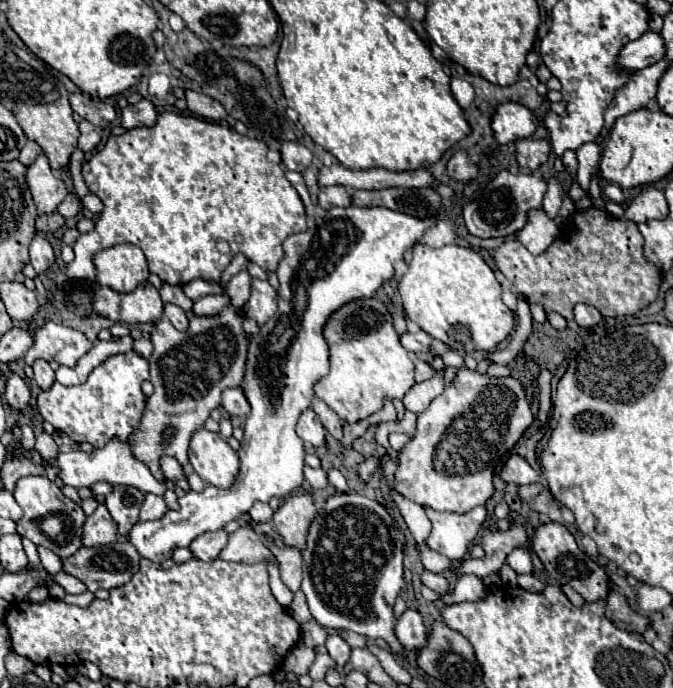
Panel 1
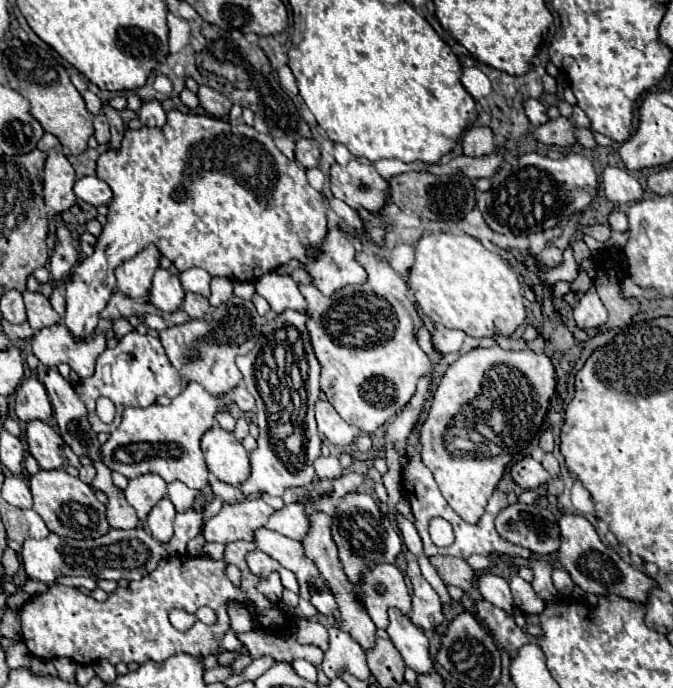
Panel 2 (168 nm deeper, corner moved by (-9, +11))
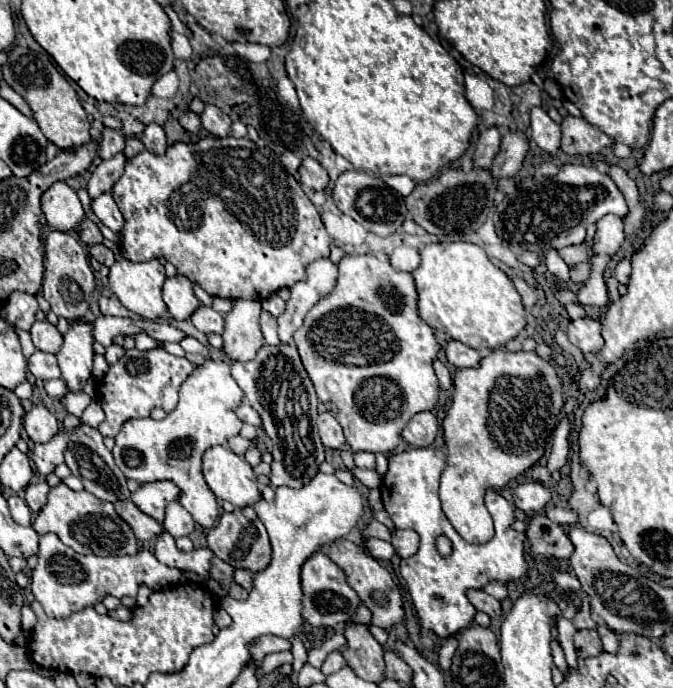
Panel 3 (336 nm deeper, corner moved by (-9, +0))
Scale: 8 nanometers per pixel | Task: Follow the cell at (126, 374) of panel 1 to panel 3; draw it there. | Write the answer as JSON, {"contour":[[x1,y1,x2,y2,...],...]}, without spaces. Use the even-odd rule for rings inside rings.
{"contour":[[161,347,149,351,125,351,125,355,109,367,105,381,99,385,101,407,105,411,105,421,99,425,99,433,103,437,115,437,127,419,149,417,155,407,163,407,167,413,173,411,177,407,179,387,191,371,193,363,189,363,185,357,175,357]]}

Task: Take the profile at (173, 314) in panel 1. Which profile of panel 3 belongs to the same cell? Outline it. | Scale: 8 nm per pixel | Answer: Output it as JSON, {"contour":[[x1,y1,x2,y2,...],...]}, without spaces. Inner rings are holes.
{"contour":[[201,305,189,319,203,333,221,333,223,331,223,315,211,307]]}

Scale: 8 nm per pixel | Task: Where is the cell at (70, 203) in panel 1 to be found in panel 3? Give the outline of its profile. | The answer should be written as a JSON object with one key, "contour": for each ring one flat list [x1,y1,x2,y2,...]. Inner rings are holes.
{"contour":[[103,193,91,201,91,211,113,231,119,231,123,225,123,215,117,209,117,203,111,193]]}

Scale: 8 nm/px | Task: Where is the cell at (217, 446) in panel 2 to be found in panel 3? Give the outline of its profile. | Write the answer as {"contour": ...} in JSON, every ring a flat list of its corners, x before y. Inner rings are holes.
{"contour":[[217,445,203,455,203,475,211,491,233,507,253,505,261,499,251,465,227,445]]}

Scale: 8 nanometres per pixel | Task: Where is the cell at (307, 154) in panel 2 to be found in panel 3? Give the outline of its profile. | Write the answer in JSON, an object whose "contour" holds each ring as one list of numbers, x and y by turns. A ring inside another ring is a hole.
{"contour":[[305,157,301,167,299,167,299,175,301,175,301,185,309,187,309,189,325,189,329,183,329,175,327,171,321,167,319,161]]}

